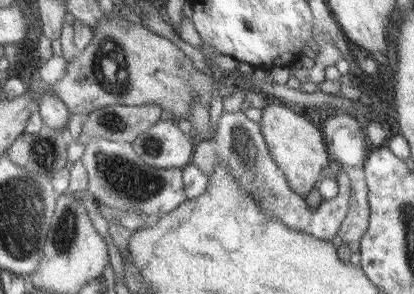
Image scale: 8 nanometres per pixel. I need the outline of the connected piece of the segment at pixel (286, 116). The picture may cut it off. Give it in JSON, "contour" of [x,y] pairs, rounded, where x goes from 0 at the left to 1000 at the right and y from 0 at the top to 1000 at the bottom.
{"contour":[[[647,337],[633,367],[633,401],[626,408],[630,449],[638,456],[650,514],[669,548],[671,565],[686,578],[703,636],[732,670],[758,643],[758,626],[778,585],[778,571],[792,558],[787,524],[790,490],[778,476],[778,452],[739,395],[705,381],[691,361],[676,361],[676,347]]]}

